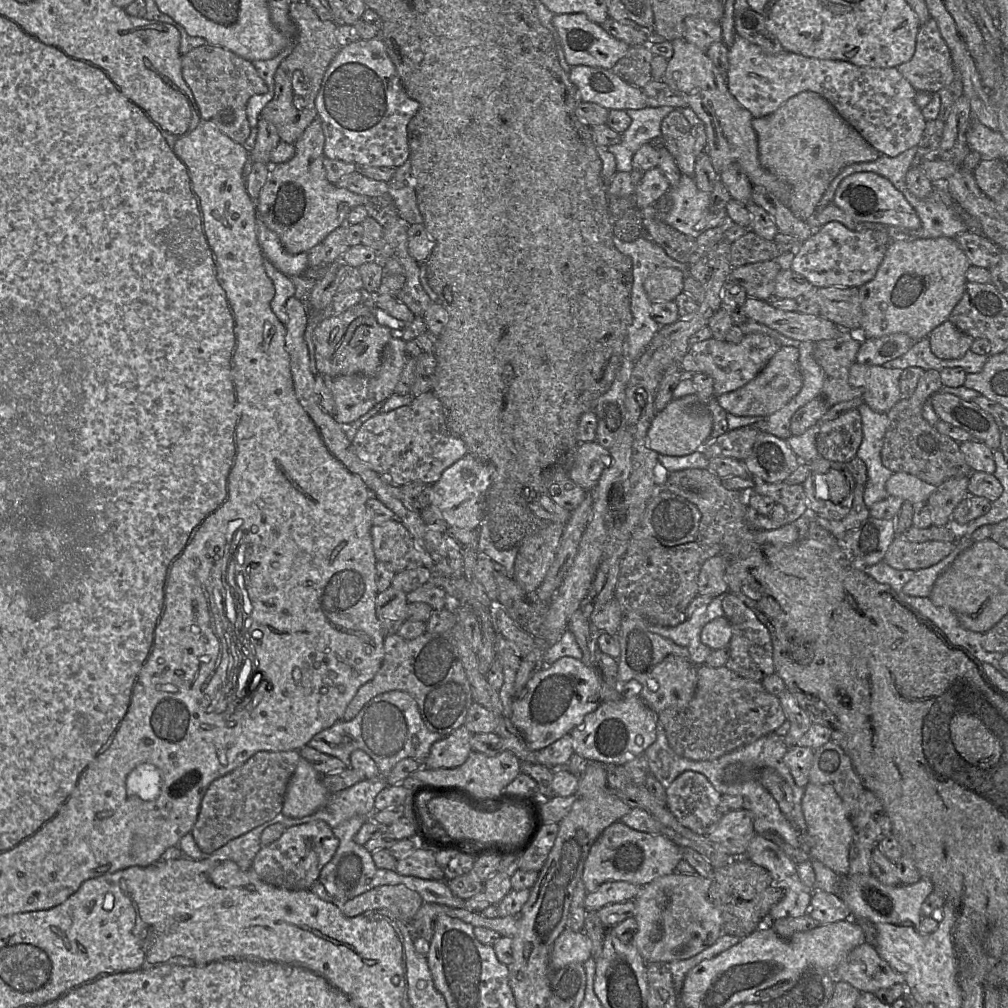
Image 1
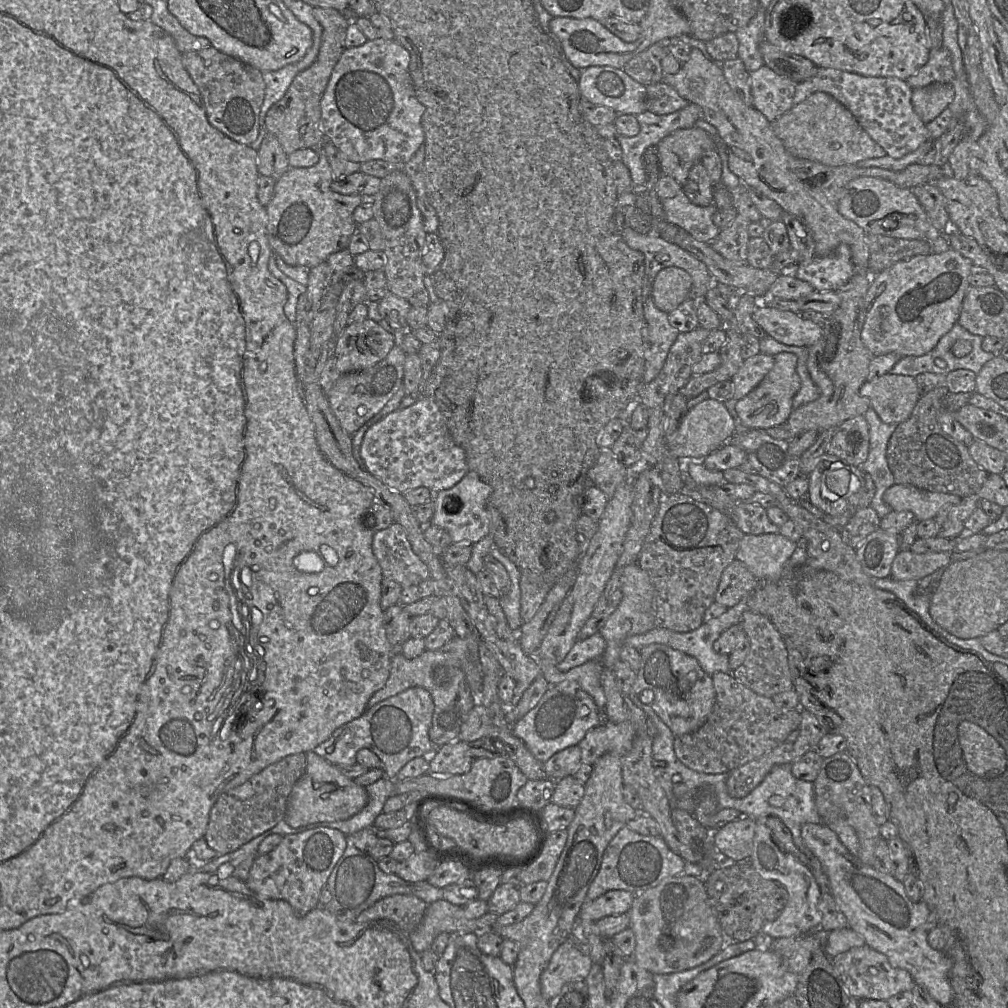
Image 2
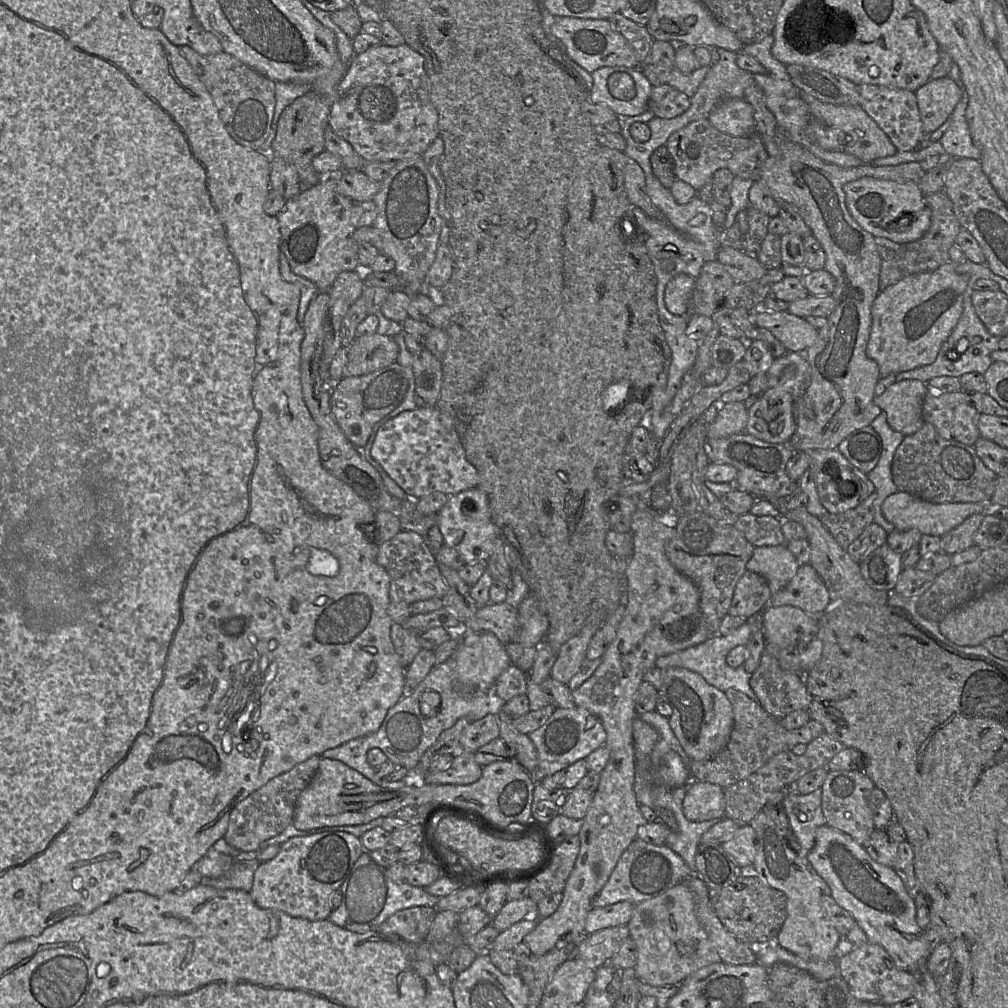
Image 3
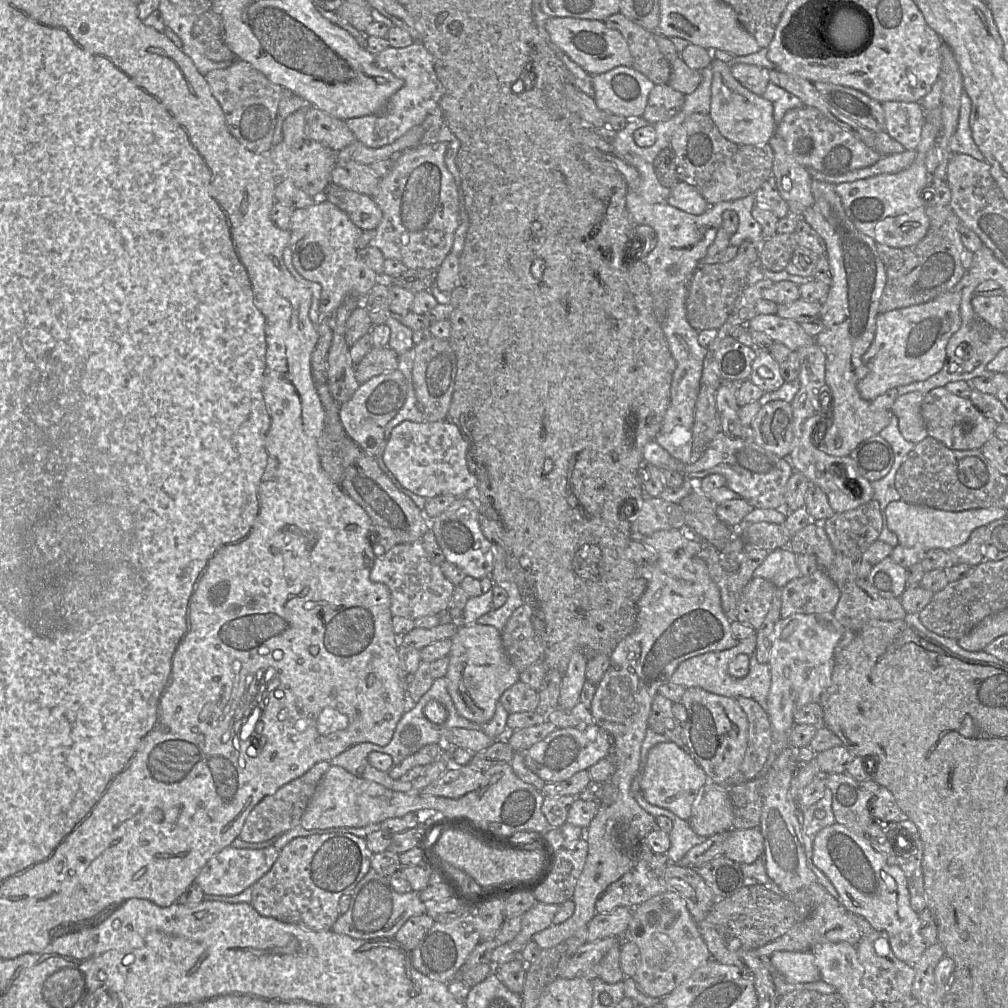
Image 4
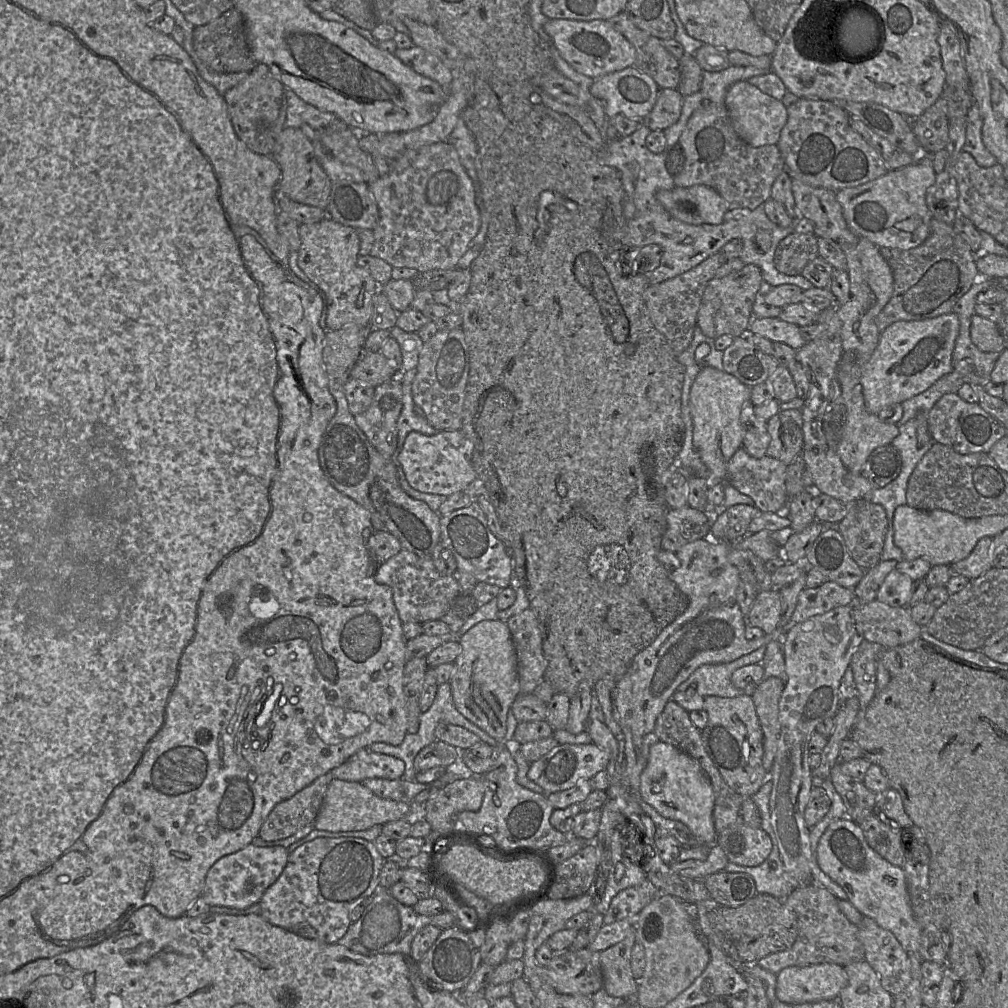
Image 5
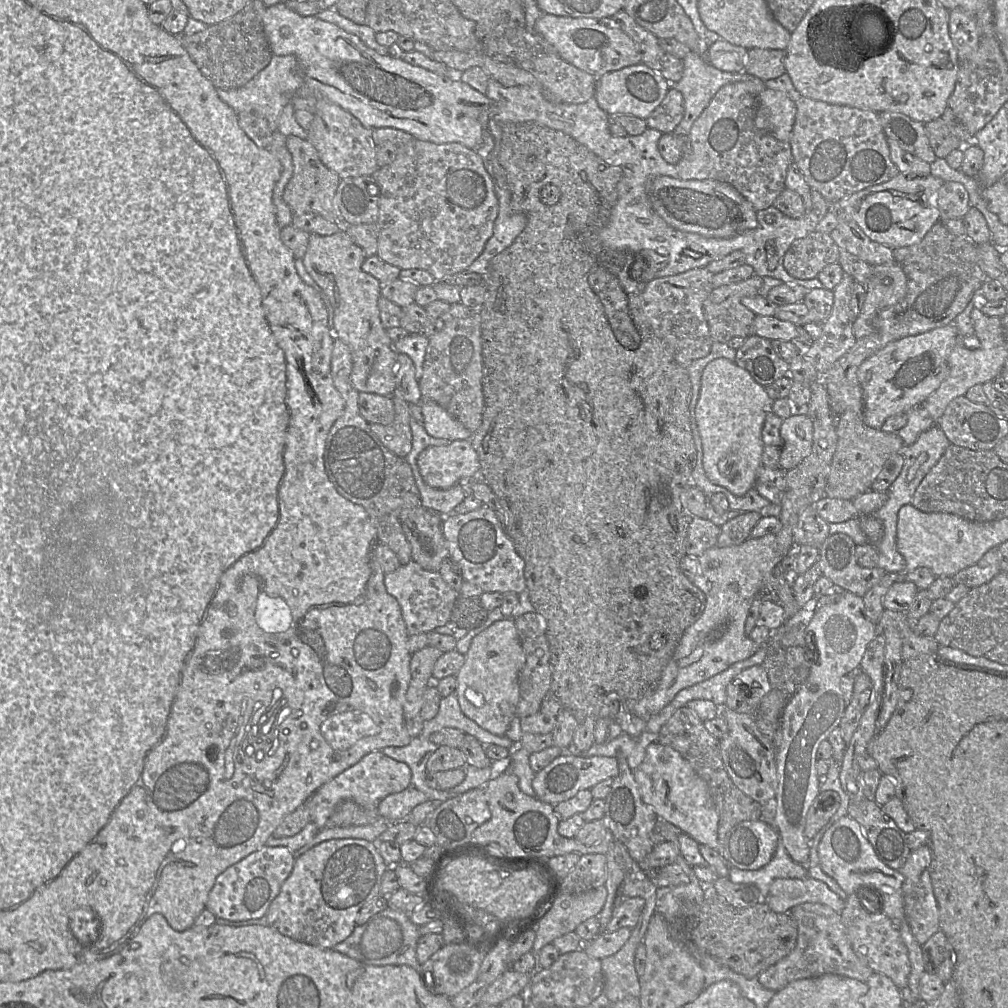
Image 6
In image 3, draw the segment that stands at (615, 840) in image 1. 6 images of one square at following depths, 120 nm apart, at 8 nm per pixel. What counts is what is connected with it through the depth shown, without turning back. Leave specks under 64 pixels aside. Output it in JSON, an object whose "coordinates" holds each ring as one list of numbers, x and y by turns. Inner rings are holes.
{"coordinates":[[638,837,621,855,603,888,592,899,592,908,602,908,621,901,636,905,683,882,694,874,685,861,666,845,647,843]]}

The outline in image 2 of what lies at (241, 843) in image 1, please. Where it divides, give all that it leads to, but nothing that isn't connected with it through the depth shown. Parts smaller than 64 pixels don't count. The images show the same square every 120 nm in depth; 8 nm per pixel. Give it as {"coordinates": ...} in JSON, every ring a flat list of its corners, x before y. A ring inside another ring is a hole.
{"coordinates":[[270,830,255,837,239,849,220,855,208,862,210,872,218,872,219,877,232,876,246,882,250,868,258,854,260,843,270,835]]}

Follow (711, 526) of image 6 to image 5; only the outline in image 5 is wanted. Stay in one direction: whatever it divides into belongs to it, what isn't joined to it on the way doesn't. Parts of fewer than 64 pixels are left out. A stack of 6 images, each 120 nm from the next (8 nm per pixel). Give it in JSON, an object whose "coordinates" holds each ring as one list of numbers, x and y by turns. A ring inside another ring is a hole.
{"coordinates":[[686,505,670,509,661,547,676,553,682,546,700,539,710,538,712,520,709,514]]}

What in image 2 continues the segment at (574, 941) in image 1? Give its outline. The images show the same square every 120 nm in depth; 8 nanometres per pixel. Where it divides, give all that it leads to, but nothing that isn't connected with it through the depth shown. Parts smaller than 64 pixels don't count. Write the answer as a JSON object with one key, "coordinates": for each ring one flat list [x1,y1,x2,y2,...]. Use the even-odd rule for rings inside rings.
{"coordinates":[[567,939,554,952,540,977,543,997,550,1001,566,983,585,980,592,964,591,958]]}

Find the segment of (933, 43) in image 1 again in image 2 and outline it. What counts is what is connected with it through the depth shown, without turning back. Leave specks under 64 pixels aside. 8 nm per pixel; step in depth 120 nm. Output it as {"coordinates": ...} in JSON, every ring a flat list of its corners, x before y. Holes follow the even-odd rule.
{"coordinates":[[941,47,931,49,927,63,906,80,912,88,922,88,931,84,952,84,955,73,949,51]]}

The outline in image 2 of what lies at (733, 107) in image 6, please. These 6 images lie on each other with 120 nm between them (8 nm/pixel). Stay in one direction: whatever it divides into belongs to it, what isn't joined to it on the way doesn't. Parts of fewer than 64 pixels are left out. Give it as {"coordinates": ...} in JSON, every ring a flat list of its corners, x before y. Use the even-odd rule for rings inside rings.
{"coordinates":[[693,126,677,130,666,136,658,144,660,170,684,186,691,168,701,162,708,152,716,149,718,149,717,139,702,128]]}

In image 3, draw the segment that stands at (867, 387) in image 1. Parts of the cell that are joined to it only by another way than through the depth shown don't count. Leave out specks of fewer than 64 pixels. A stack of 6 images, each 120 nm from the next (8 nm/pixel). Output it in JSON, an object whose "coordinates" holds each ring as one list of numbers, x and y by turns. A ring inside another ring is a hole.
{"coordinates":[[906,379,889,385,885,391,875,396,874,403,885,413,889,426,904,436,916,433,923,425,923,401,928,392,927,384,920,380]]}

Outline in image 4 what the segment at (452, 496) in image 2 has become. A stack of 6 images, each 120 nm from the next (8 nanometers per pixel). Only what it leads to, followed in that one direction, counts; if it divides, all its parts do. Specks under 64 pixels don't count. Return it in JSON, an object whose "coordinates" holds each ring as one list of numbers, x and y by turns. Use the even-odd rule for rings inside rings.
{"coordinates":[[463,496,456,497,445,511,429,521,445,559,462,569,467,576,484,580,490,579,494,556,492,544,483,534,480,515,476,496]]}

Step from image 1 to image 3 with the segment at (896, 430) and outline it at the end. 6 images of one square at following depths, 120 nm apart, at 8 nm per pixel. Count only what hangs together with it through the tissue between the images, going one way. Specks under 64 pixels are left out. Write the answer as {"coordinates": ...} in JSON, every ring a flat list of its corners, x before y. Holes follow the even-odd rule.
{"coordinates":[[924,422,916,433,904,437,894,453,891,469,893,481,899,491,937,504,990,503,999,477,985,466,973,446,941,437,928,422]]}

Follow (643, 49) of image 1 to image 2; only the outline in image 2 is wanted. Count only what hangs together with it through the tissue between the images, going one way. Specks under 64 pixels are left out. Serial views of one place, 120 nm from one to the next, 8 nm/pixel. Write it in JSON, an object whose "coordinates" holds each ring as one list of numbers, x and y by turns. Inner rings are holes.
{"coordinates":[[653,44,628,61,623,67,631,78,649,86,661,82,664,77,661,61,667,49,660,44]]}

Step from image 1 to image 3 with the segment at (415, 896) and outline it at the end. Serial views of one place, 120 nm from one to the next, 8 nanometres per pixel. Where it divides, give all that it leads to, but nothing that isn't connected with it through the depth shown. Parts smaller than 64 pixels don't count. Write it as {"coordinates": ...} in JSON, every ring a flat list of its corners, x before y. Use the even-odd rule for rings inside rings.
{"coordinates":[[414,906,399,910,382,922,376,932,396,935,404,941,418,944,425,940,436,915,435,907]]}

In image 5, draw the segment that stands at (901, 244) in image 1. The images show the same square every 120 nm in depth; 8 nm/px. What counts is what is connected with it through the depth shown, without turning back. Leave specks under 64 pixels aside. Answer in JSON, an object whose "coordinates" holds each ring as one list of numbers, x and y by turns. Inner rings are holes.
{"coordinates":[[951,312,925,320,897,321,880,332,877,347,860,377,867,411,878,415,889,405,902,404,952,372,952,354,959,328,959,319]]}

